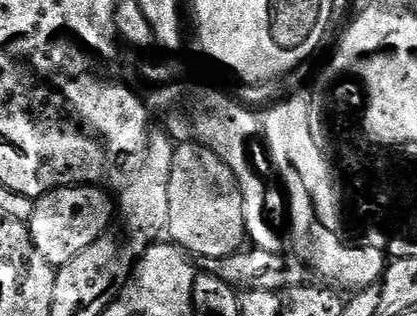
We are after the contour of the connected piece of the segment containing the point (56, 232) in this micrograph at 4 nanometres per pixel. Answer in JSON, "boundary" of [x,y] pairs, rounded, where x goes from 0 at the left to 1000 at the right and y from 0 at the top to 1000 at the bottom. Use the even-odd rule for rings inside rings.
{"boundary":[[[156,585],[89,627],[67,703],[86,794],[96,794],[120,839],[146,845],[182,820],[192,794],[221,782],[221,769],[266,722],[278,687],[278,636],[261,617],[252,595],[230,585]]]}

